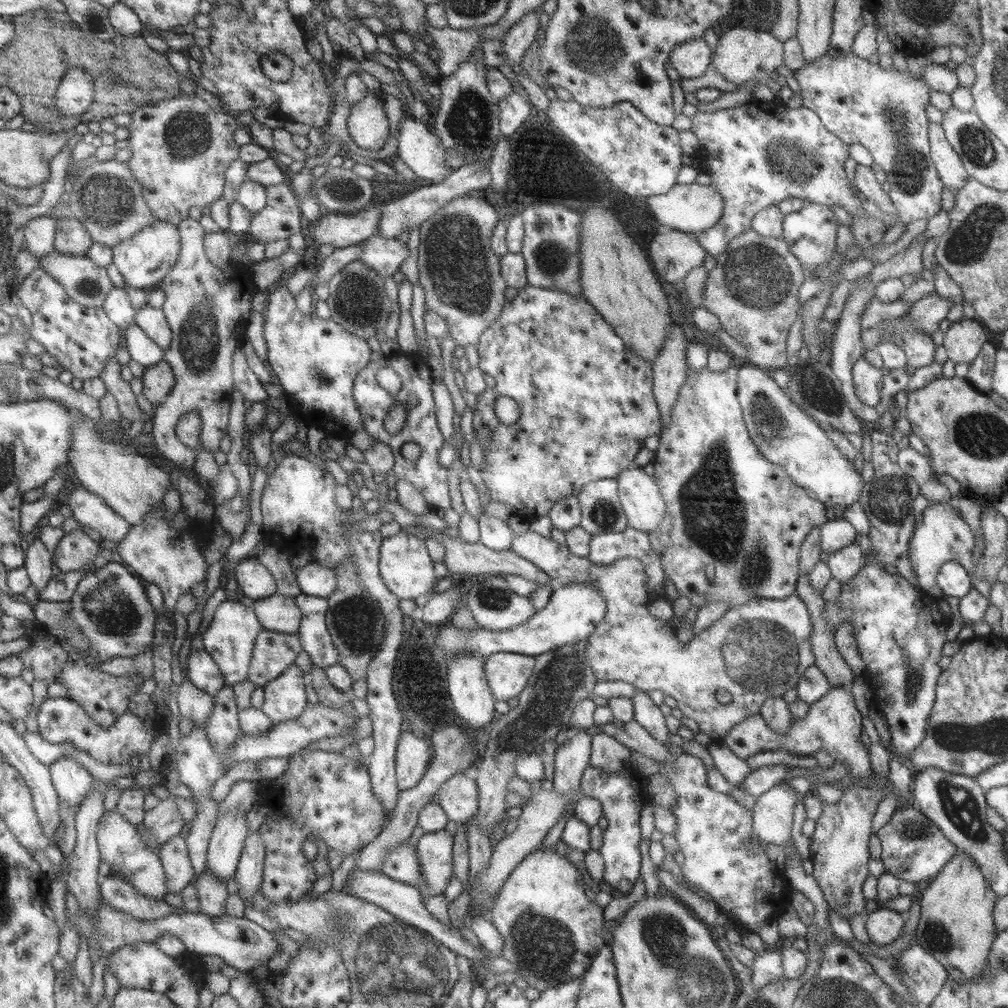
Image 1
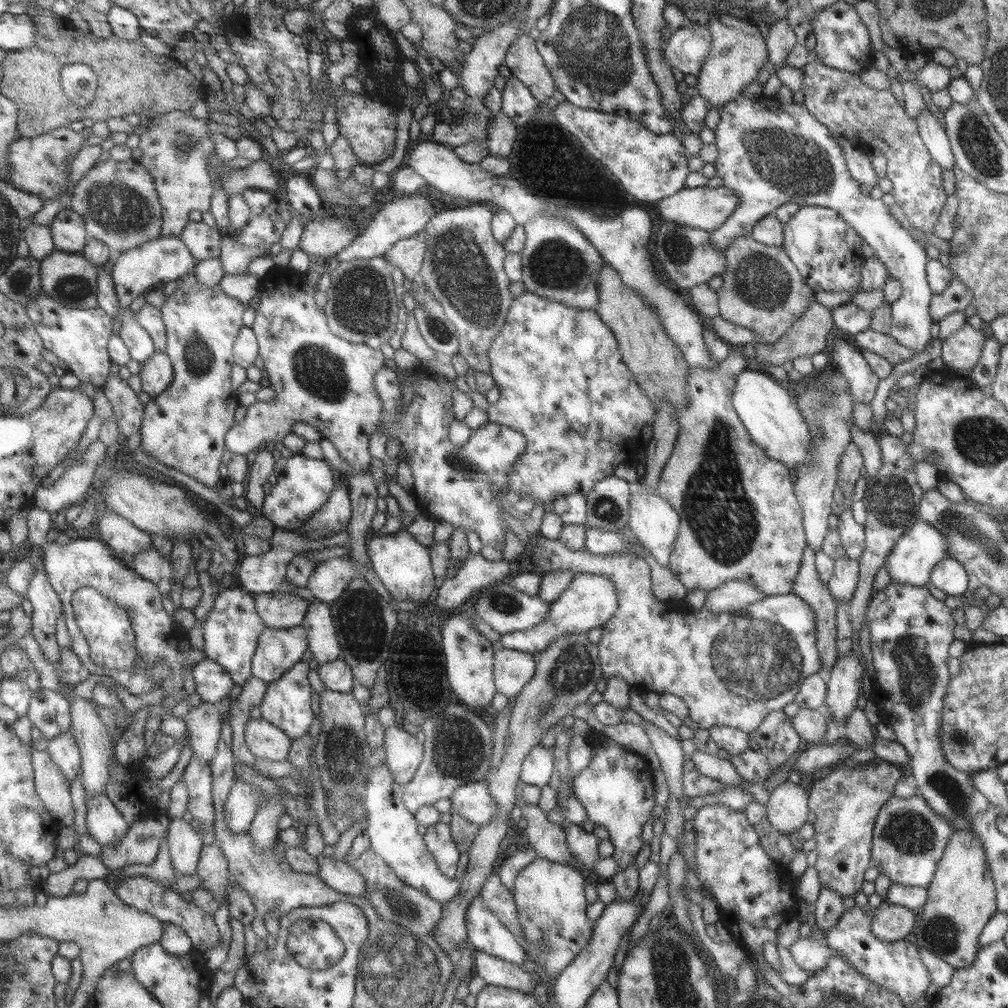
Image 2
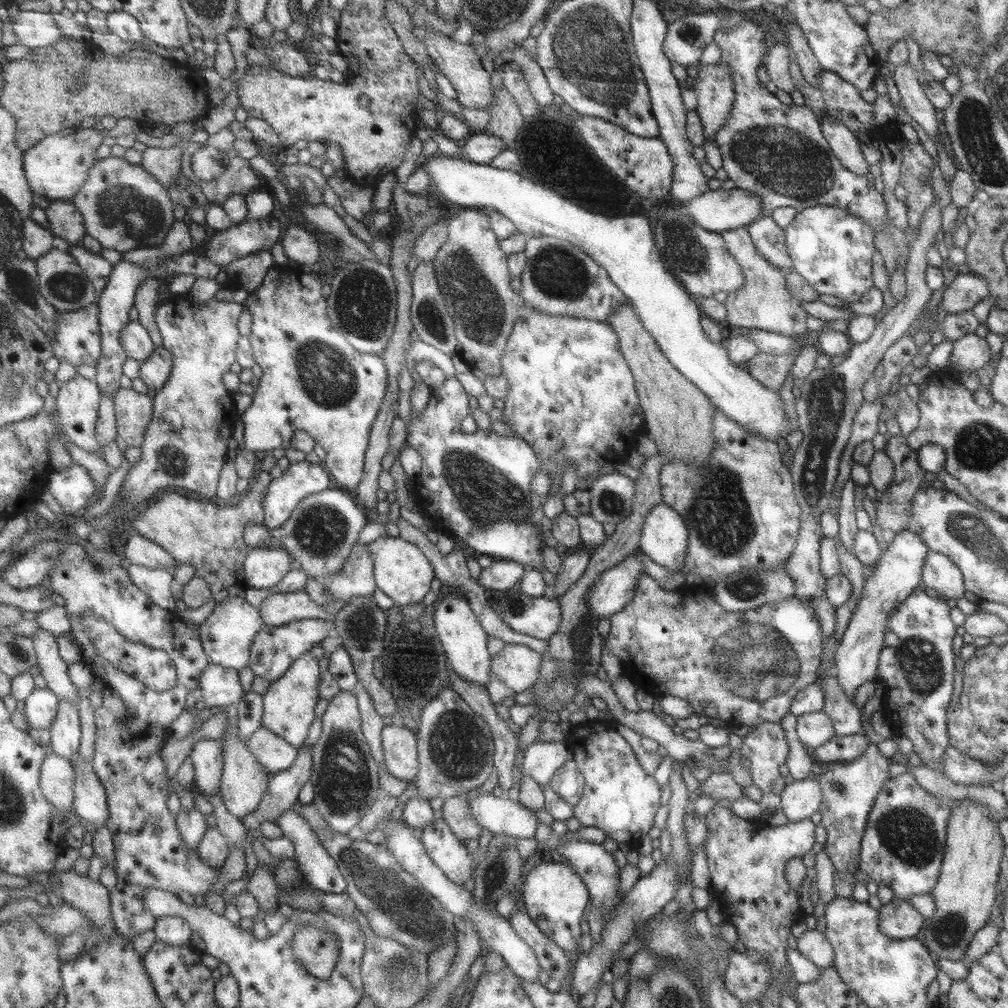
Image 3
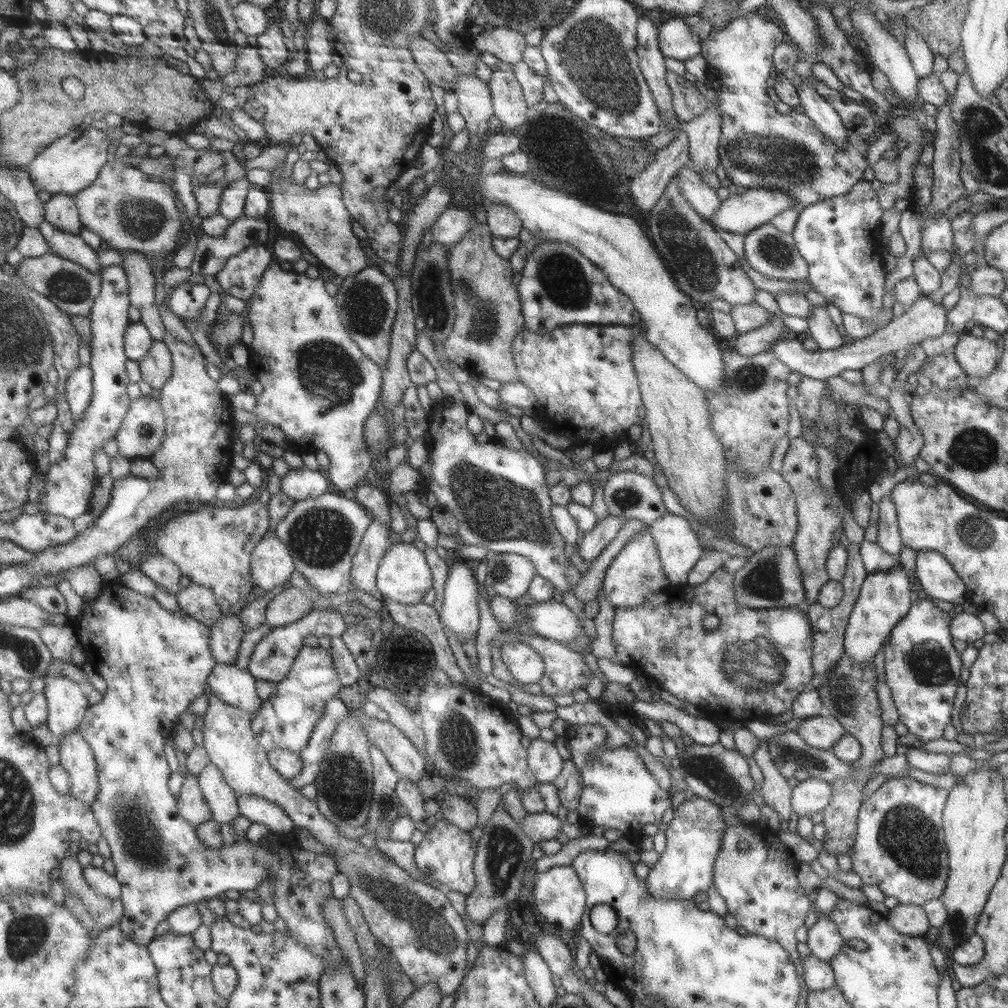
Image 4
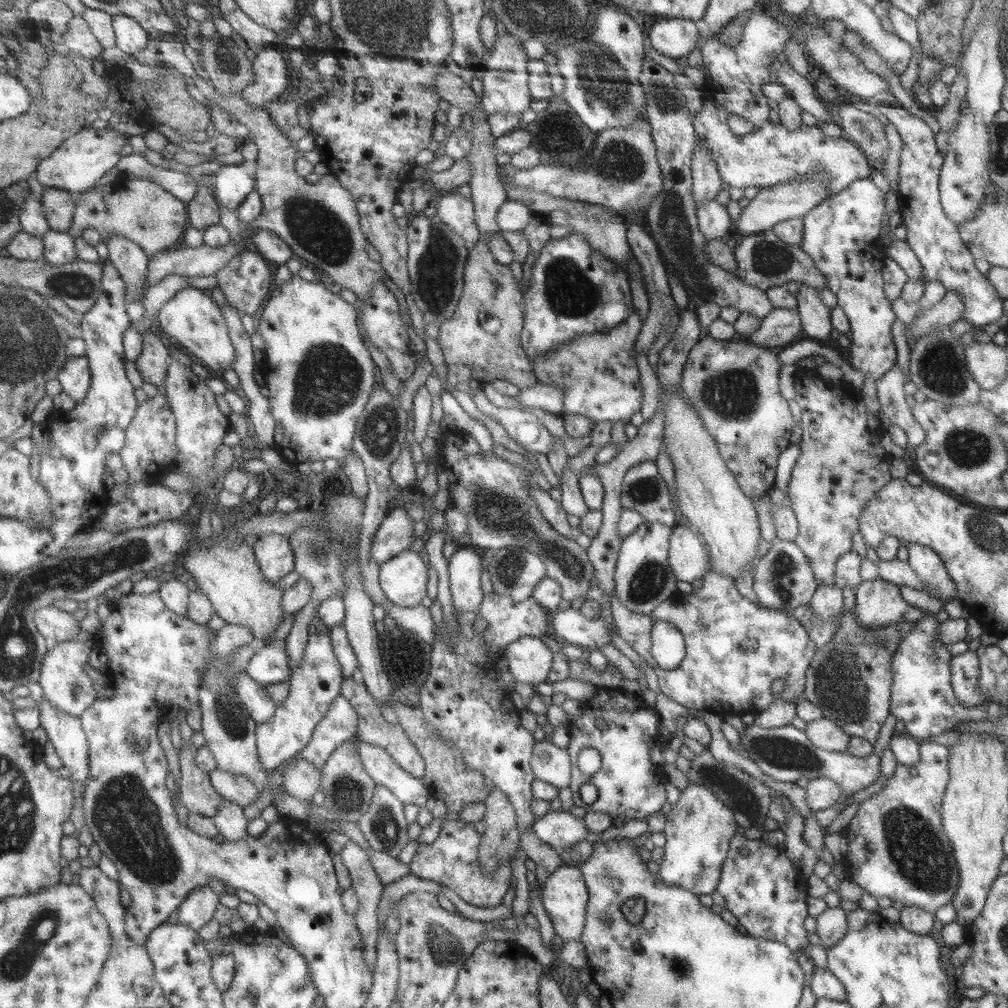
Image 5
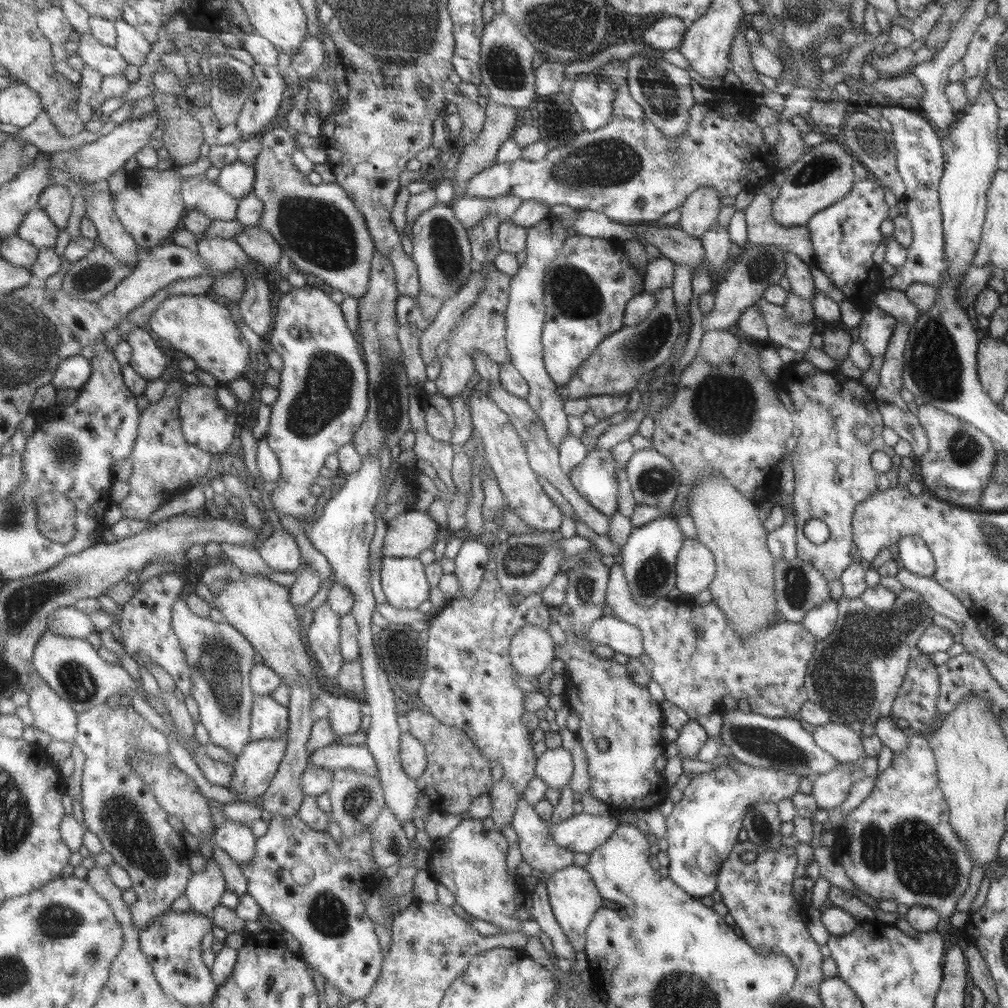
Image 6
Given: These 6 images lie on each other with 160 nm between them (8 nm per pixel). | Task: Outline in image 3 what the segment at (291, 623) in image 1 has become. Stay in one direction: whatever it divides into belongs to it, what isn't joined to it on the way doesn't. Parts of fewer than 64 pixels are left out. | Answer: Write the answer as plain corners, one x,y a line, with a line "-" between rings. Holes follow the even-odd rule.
306,591
273,593
263,600
260,611
266,625
279,627
304,619
327,619
328,615

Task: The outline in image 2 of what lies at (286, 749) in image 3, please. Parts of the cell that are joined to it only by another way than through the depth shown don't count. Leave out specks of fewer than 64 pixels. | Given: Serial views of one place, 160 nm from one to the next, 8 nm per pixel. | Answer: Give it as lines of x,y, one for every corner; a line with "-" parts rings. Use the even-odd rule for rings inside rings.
263,718
247,724
246,741
257,758
275,762
287,760
294,743
285,731

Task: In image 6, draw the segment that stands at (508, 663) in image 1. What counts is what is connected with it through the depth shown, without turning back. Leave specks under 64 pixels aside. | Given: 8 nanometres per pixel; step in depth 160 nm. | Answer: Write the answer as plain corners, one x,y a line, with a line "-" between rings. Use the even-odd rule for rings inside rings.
523,626
521,630
513,634
510,641
509,656
511,656
511,666
515,667
521,676
533,678
541,674
555,660
555,646
548,631
544,628

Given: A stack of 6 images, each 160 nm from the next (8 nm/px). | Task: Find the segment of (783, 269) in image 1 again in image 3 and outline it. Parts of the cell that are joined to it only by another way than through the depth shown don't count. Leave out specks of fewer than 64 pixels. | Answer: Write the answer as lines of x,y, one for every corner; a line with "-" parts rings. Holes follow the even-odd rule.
740,227
719,234
723,238
726,249
736,260
744,274
744,283
733,292
727,294
725,308
727,311
725,323
737,328
755,328
768,330
793,337
805,332
807,317
800,305
801,300
795,298
786,288
784,276
787,270
773,268
751,243
747,228

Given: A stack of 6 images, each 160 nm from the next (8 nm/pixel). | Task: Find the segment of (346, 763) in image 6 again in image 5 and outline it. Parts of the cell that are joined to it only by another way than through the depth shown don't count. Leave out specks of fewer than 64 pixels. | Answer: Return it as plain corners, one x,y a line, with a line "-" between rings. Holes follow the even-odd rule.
358,742
359,760
366,770
366,773
374,779
374,783
378,786
386,786
404,805
415,804
415,806
424,806
427,798
431,793
422,785
420,778
411,776
405,772
383,749
378,746

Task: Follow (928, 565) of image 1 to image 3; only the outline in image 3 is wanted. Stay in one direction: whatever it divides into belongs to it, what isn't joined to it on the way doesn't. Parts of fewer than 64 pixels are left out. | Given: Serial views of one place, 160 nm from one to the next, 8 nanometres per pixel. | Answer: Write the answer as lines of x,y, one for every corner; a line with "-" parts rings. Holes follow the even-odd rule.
903,530
888,538
879,560
863,583
859,602
851,614
851,619
833,658
835,676
846,697
852,700
854,690
874,680
878,669
878,657
883,647
883,635
887,630
887,619
893,608
901,605
916,587
921,586
921,565
929,552
925,543
908,530

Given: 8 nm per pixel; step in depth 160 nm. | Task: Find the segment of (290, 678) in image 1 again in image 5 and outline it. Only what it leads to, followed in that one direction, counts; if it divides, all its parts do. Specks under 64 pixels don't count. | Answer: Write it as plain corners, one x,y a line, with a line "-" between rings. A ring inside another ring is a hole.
325,626
311,634
305,659
301,667
293,672
291,692
287,700
278,704
277,713
271,721
258,725
260,762
268,772
275,772
288,759
309,745
317,726
327,717
334,700
342,694
342,684
346,676
338,655
334,652
330,632
324,632
326,628

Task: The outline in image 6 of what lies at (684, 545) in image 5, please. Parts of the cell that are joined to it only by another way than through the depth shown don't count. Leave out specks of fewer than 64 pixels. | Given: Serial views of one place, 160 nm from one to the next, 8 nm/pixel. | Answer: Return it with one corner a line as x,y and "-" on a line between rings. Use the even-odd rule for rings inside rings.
684,538
675,563
675,587
681,599
690,601
695,594
707,589
713,581
715,568
711,551
697,539

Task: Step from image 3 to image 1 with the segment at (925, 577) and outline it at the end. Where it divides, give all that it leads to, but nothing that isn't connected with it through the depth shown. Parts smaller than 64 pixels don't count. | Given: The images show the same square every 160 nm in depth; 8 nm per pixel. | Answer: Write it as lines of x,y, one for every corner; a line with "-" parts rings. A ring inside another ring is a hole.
944,562
935,576
937,587
946,596
961,599
971,590
971,579
958,562

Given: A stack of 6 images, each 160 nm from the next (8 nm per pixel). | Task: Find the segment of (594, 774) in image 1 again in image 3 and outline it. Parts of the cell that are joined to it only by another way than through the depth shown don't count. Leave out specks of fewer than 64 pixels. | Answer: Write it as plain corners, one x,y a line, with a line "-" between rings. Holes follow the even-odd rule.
599,721
572,727
570,733
565,735
565,743
584,782
582,795
572,808
572,816
583,826
600,828
619,846
629,845
632,840
645,836
660,806
662,787
653,775
643,771
623,737

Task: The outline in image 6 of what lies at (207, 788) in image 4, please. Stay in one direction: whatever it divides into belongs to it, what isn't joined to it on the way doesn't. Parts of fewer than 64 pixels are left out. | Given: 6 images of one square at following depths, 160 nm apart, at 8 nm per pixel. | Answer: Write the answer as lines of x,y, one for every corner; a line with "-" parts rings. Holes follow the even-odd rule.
227,820
219,825
214,838
217,845
240,867
253,863
258,855
258,838
248,824

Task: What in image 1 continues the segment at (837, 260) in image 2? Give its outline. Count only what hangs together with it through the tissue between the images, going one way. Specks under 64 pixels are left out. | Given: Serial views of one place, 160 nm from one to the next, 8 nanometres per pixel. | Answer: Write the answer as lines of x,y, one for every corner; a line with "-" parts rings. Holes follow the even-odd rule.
805,202
799,210
785,214
782,220
782,240
799,260
804,272
822,268
832,258
837,238
837,219
828,206

